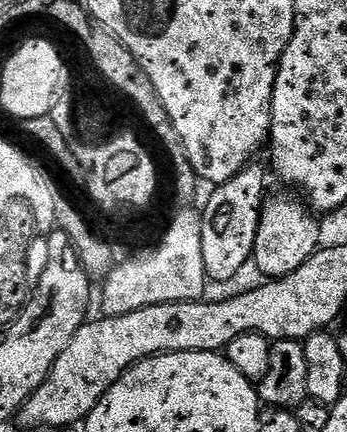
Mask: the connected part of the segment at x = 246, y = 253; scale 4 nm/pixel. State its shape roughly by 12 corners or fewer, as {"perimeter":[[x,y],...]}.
{"perimeter":[[246,166],[201,210],[212,283],[252,261],[265,201],[263,170]]}

